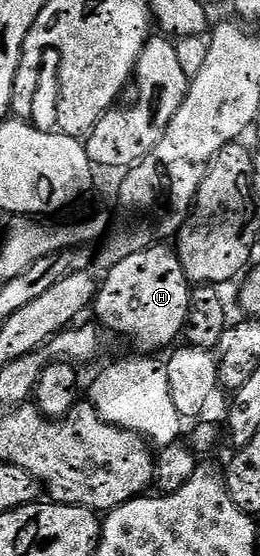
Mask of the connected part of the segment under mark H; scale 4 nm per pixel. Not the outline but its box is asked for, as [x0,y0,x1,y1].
[93,245,193,353]

